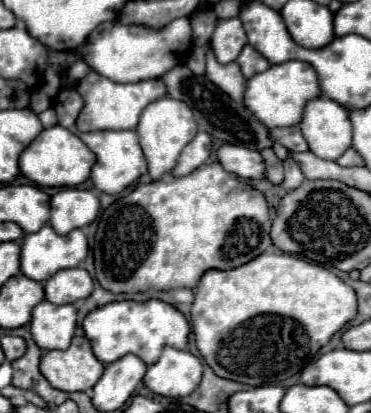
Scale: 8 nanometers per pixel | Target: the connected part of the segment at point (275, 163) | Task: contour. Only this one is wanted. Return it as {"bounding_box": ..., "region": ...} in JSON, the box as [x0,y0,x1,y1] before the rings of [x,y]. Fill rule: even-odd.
{"bounding_box":[260,148,284,184],"region":[[[264,148],[260,154],[264,156],[264,162],[266,162],[266,178],[268,178],[272,184],[280,184],[280,182],[284,180],[282,160],[278,160],[278,156],[274,154],[272,148]]]}

